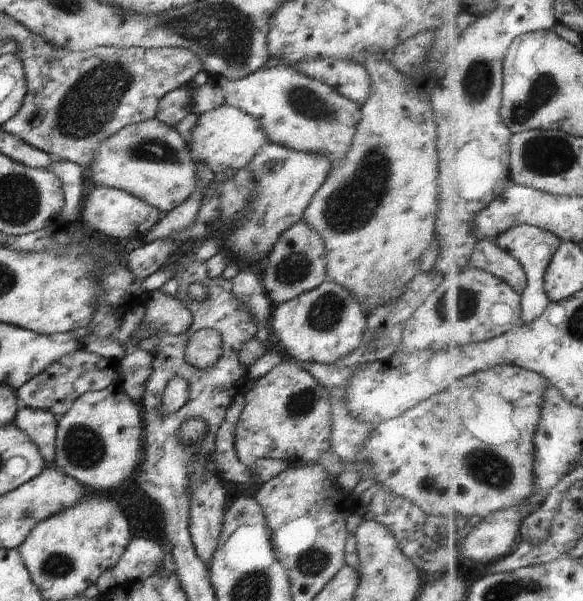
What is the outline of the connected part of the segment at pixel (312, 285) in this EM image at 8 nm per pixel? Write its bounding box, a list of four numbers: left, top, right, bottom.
[261,222,330,306]

